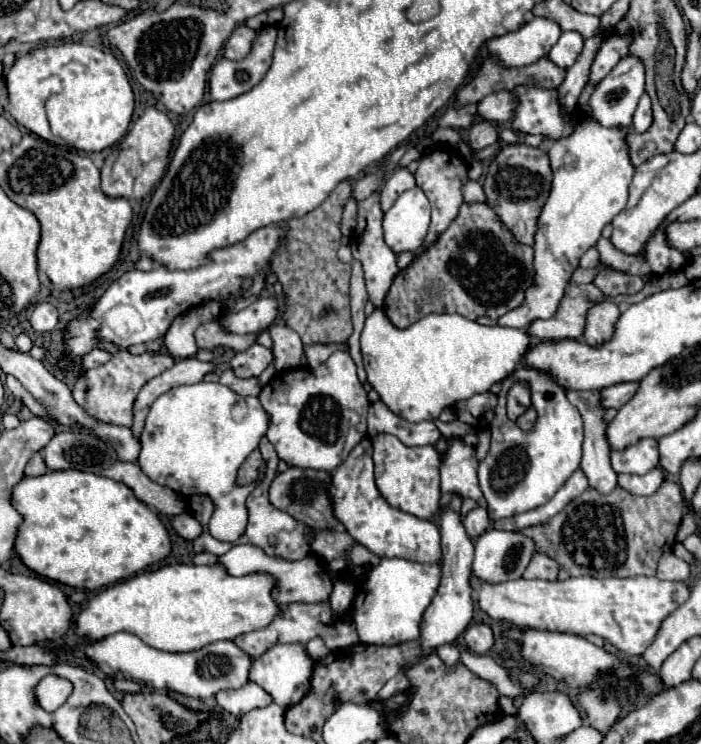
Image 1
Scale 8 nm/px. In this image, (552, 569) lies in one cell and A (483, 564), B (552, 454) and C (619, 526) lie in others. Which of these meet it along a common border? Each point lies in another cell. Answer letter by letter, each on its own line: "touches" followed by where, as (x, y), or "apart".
A: touches (529, 562)
B: apart
C: touches (554, 560)

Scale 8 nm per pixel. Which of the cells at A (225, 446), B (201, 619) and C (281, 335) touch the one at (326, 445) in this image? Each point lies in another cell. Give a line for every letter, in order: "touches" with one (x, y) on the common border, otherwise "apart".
A: touches (266, 412)
B: apart
C: touches (290, 369)

